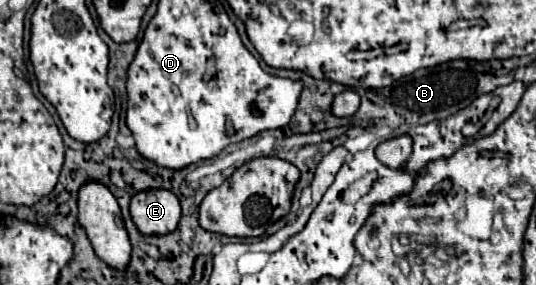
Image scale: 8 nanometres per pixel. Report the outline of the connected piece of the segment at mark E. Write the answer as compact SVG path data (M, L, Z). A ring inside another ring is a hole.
M147 189L133 195L131 217L143 235L165 235L177 229L181 205L167 189Z

